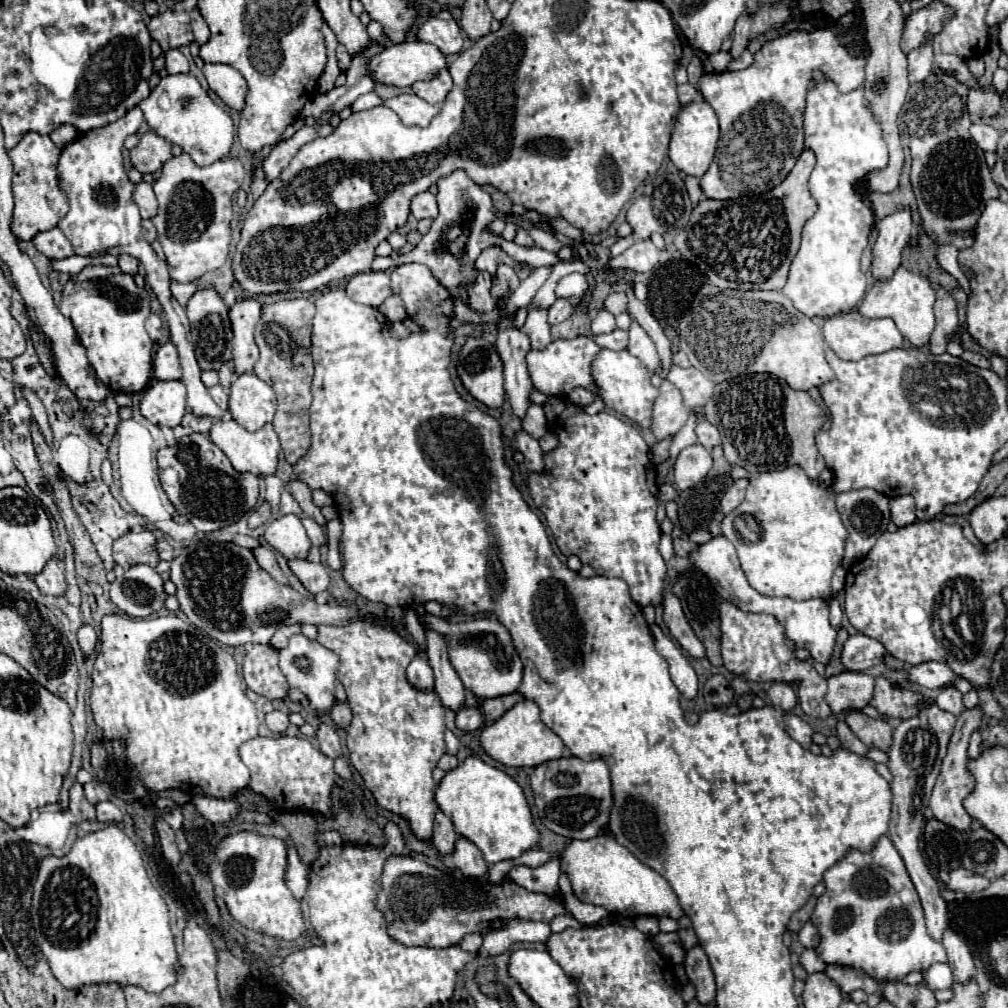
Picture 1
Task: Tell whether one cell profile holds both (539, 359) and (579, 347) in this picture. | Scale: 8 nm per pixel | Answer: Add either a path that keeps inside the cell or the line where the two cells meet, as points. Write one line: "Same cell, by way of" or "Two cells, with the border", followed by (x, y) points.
Same cell, by way of (540, 360)

